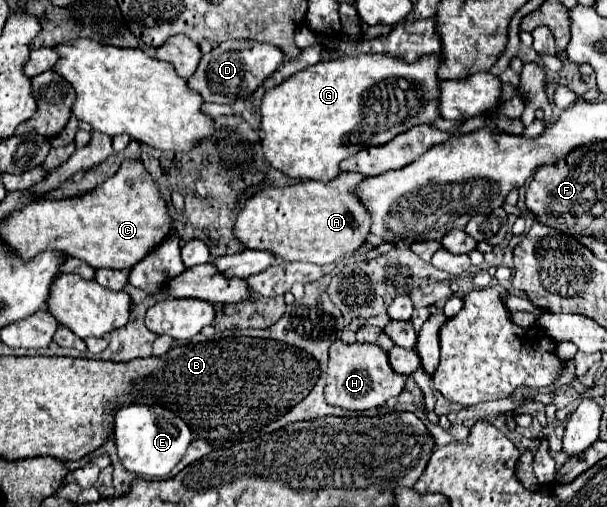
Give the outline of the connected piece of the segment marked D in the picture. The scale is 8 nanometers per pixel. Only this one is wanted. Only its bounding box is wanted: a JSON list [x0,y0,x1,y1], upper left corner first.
[188,40,282,104]

